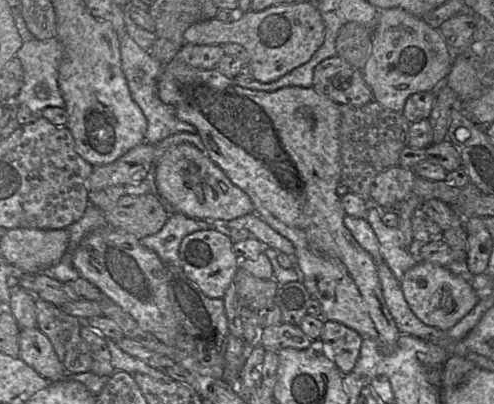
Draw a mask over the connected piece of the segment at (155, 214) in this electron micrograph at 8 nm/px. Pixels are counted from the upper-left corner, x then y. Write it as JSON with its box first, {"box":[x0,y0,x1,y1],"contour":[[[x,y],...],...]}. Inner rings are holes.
{"box":[103,194,170,240],"contour":[[[152,194],[124,195],[103,215],[111,228],[125,231],[141,240],[158,233],[170,214]]]}

